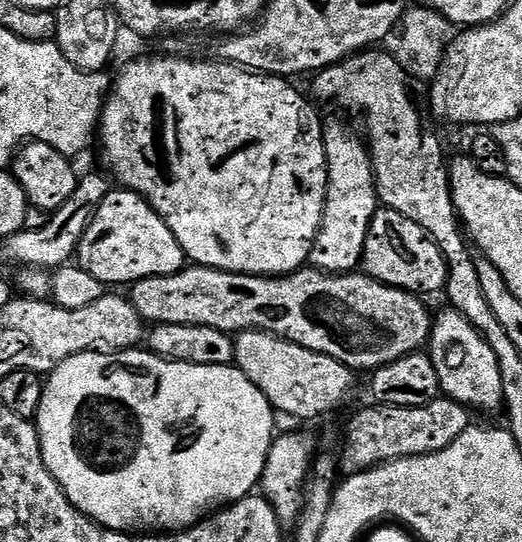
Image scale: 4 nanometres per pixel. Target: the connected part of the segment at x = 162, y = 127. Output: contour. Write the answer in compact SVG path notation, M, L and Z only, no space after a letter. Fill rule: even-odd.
M140 58L130 63L111 83L98 123L99 137L104 137L104 162L112 169L111 177L116 177L123 189L133 190L135 194L147 198L148 203L164 217L164 222L170 232L174 232L174 240L178 240L189 263L225 270L231 274L259 274L265 278L279 278L294 273L308 262L312 241L320 231L328 187L325 127L320 126L315 108L298 91L288 86L291 85L283 78L242 70L228 62L191 62L188 58Z

